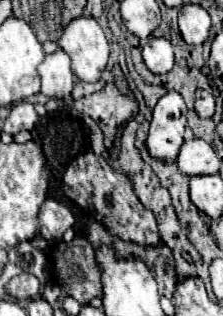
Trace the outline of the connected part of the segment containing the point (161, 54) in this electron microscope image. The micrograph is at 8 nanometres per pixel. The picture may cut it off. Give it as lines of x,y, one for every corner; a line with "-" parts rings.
151,38
143,48
143,60
155,74
167,74
173,68
173,46
165,38

